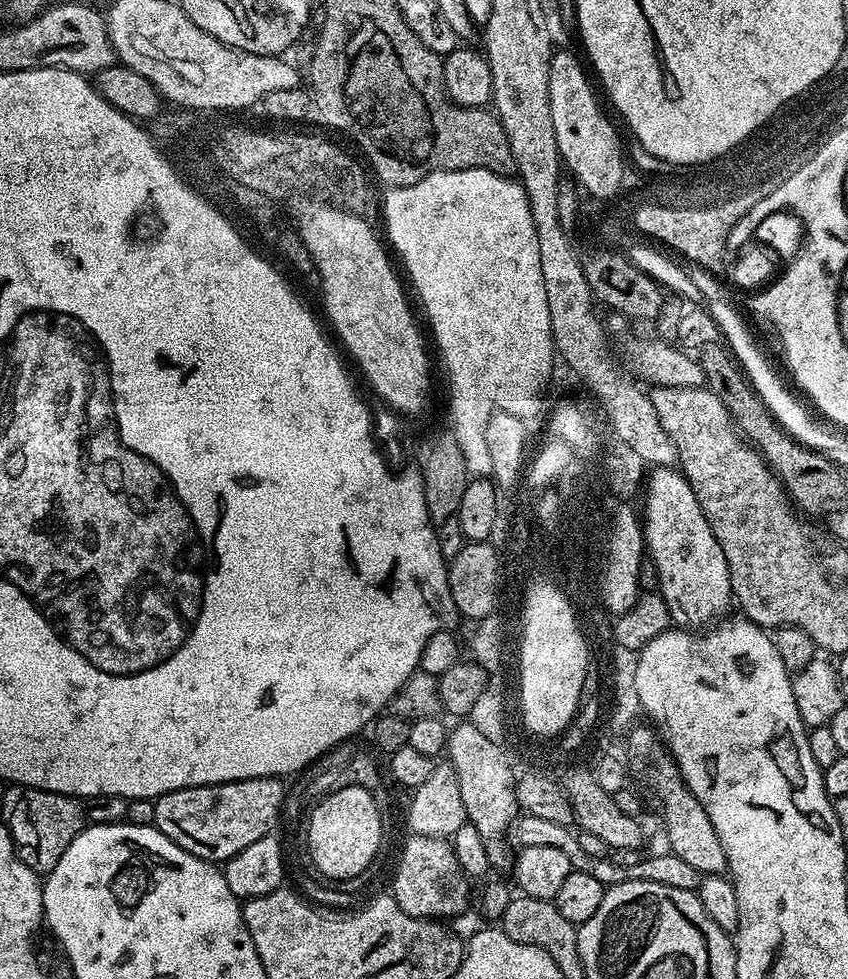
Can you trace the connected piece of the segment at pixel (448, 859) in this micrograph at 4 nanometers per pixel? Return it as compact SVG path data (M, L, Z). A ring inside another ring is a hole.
M413 835L412 841L400 856L396 877L392 880L391 895L406 914L421 918L460 916L468 908L470 877L462 870L456 852L447 839Z

